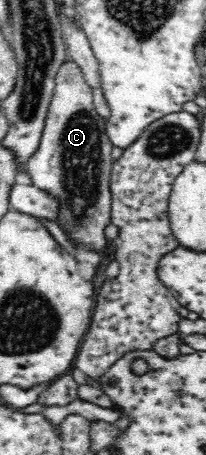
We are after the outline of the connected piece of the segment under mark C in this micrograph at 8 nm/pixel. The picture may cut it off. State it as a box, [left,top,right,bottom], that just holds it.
[28,63,113,253]

